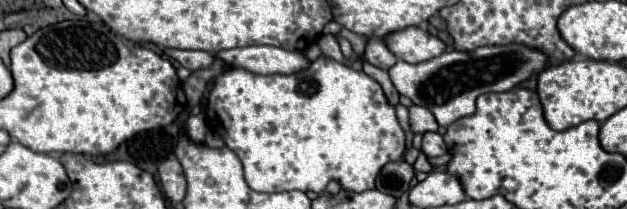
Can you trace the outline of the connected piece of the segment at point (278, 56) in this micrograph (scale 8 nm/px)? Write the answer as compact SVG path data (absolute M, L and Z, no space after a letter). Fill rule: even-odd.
M251 45L251 47L235 47L223 49L215 53L217 59L225 61L231 67L251 69L253 73L271 75L271 73L295 73L305 69L309 61L301 53L293 53L273 45Z

